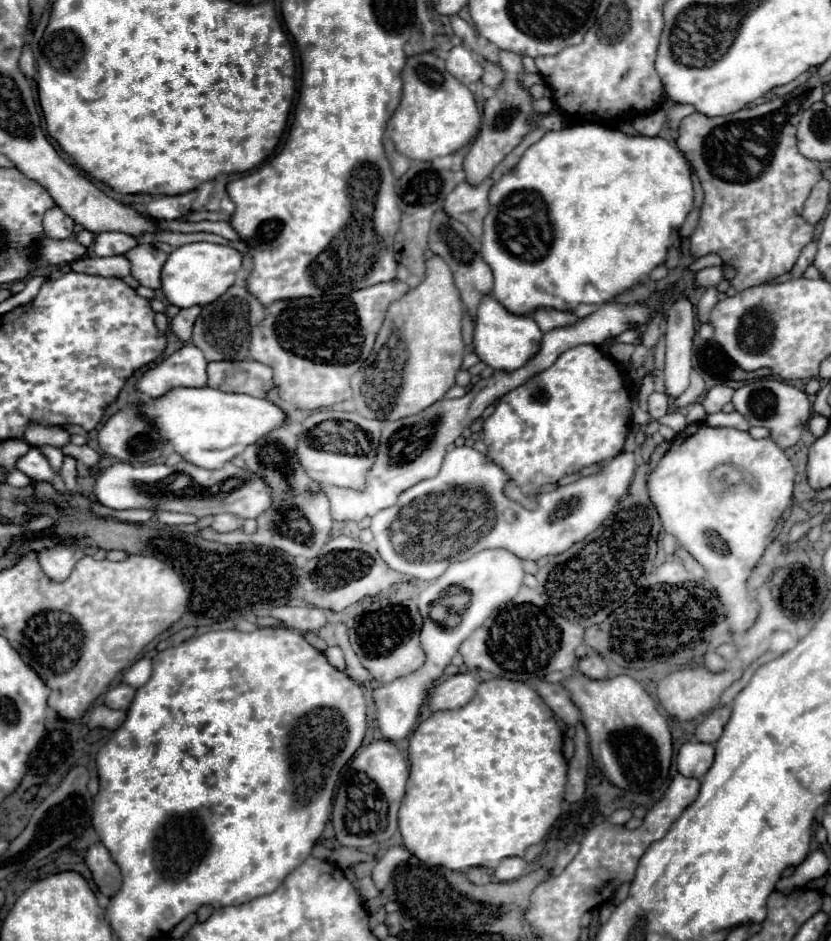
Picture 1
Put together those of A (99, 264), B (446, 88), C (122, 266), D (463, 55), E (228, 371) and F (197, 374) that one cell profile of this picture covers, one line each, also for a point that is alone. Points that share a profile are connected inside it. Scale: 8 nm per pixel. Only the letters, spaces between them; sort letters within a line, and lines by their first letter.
A C
B
D
E
F

